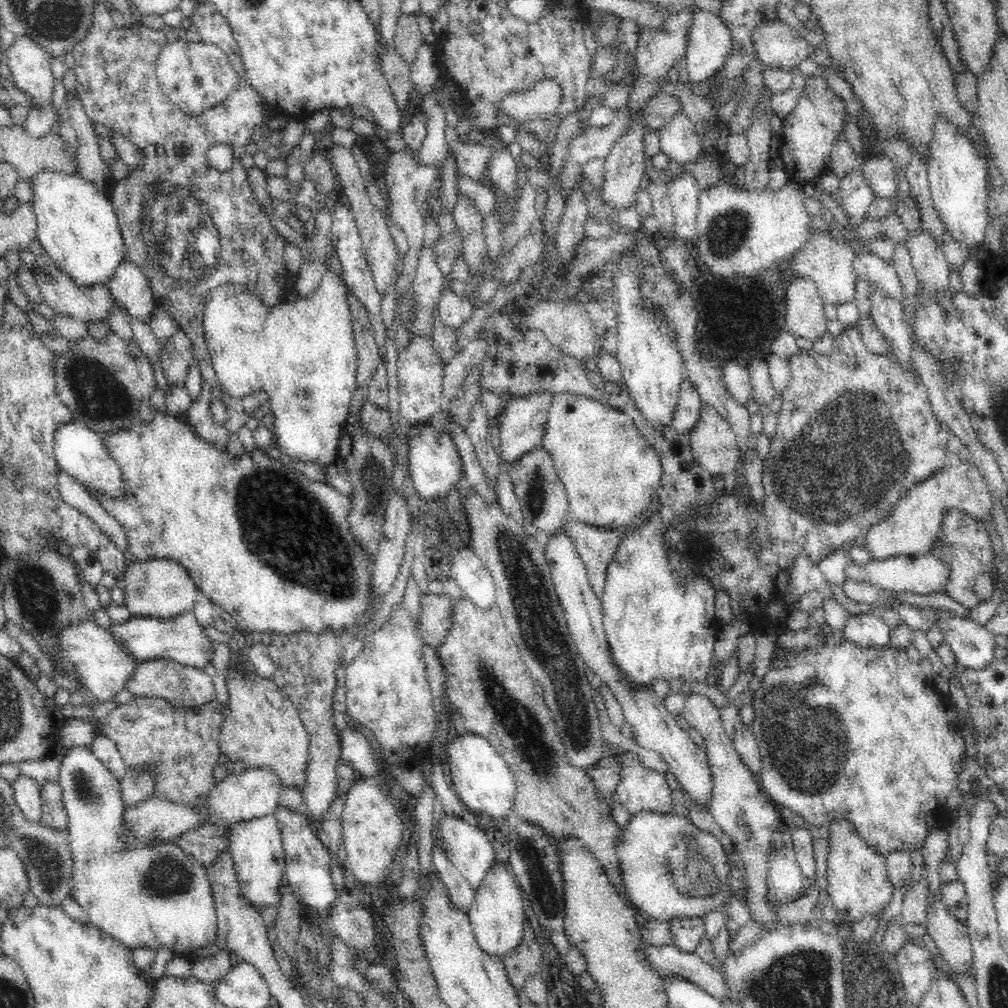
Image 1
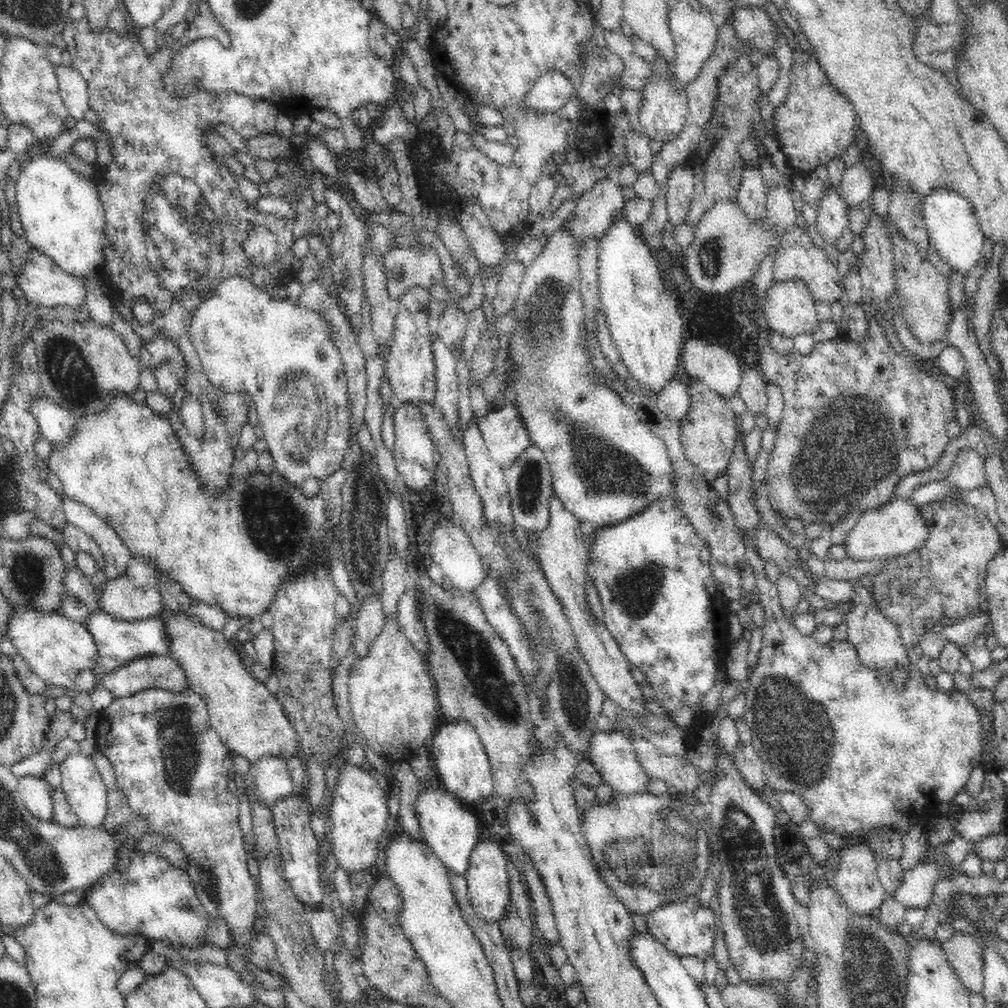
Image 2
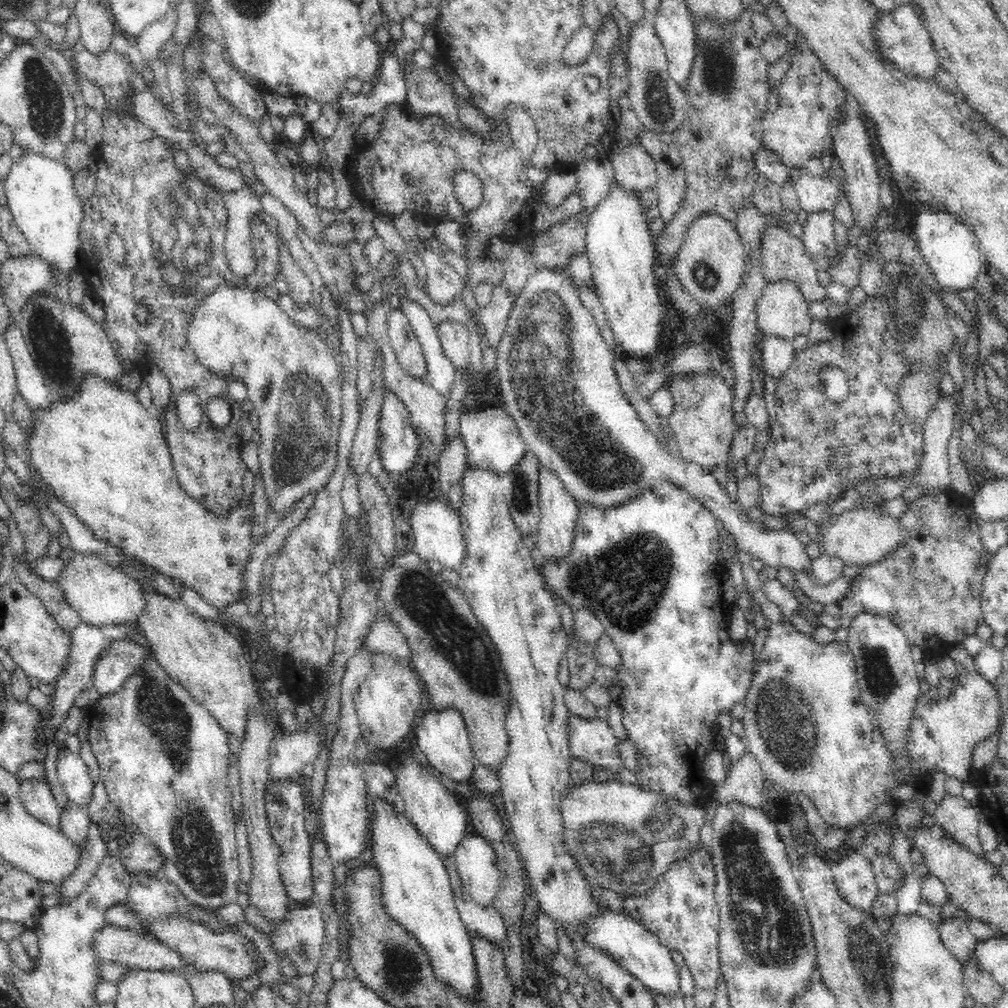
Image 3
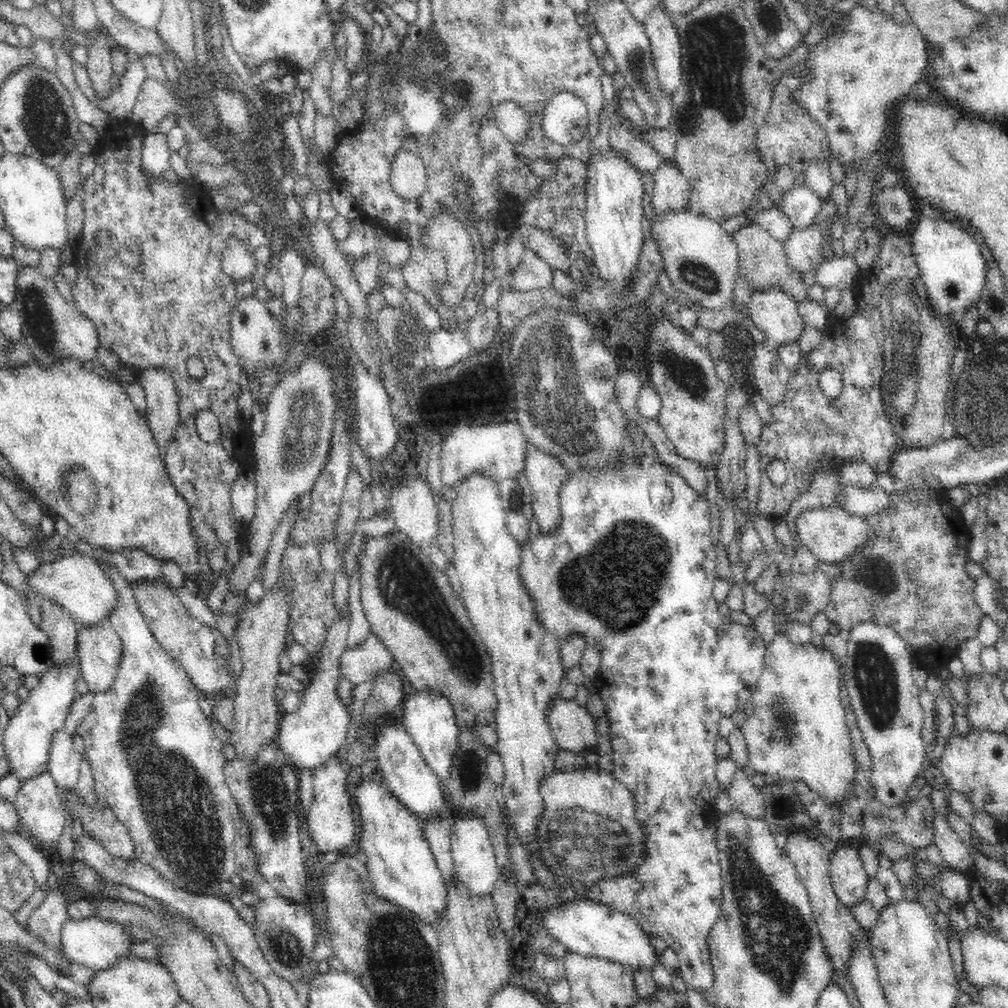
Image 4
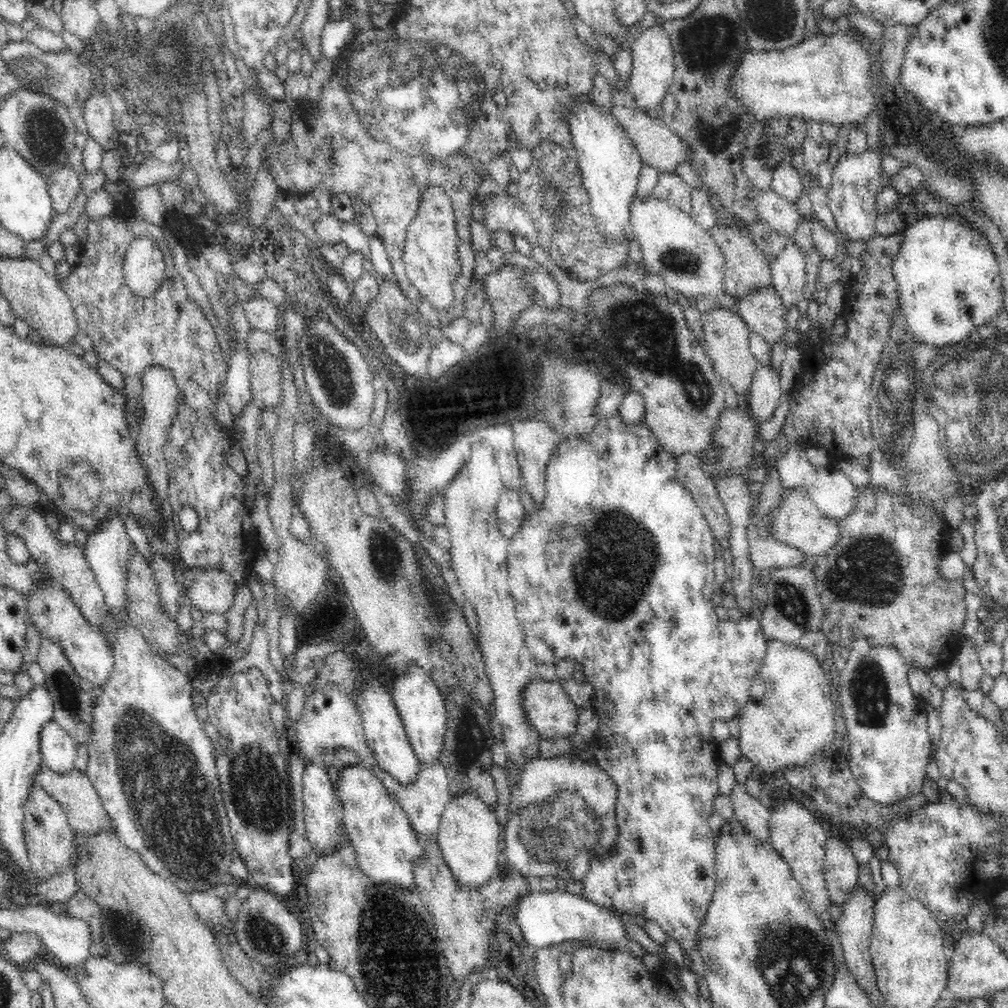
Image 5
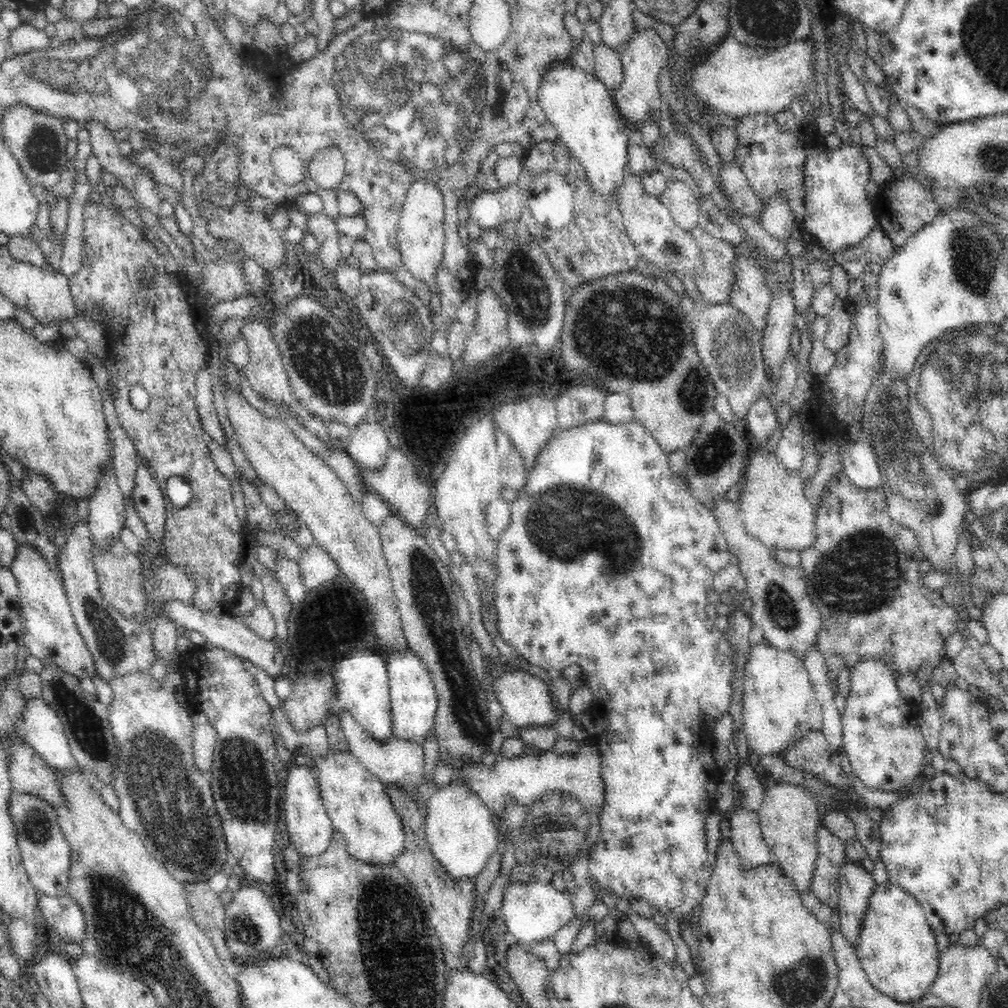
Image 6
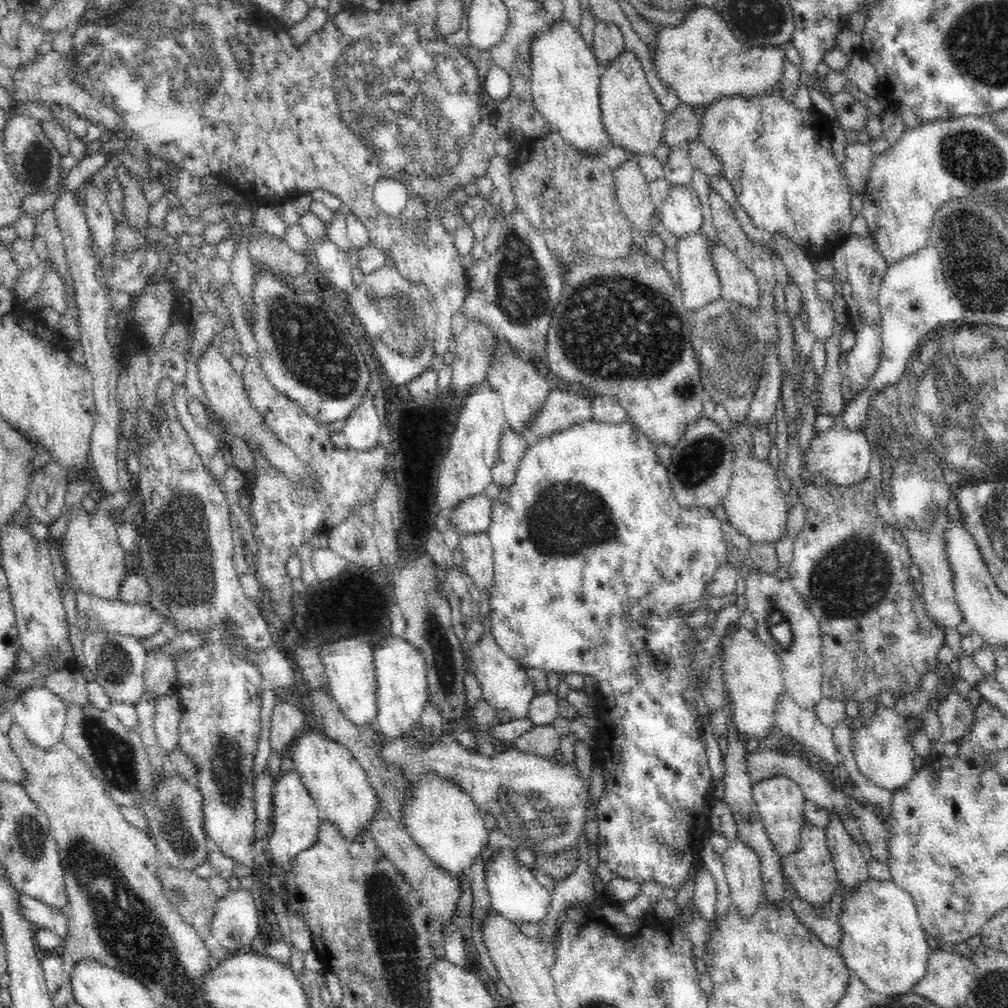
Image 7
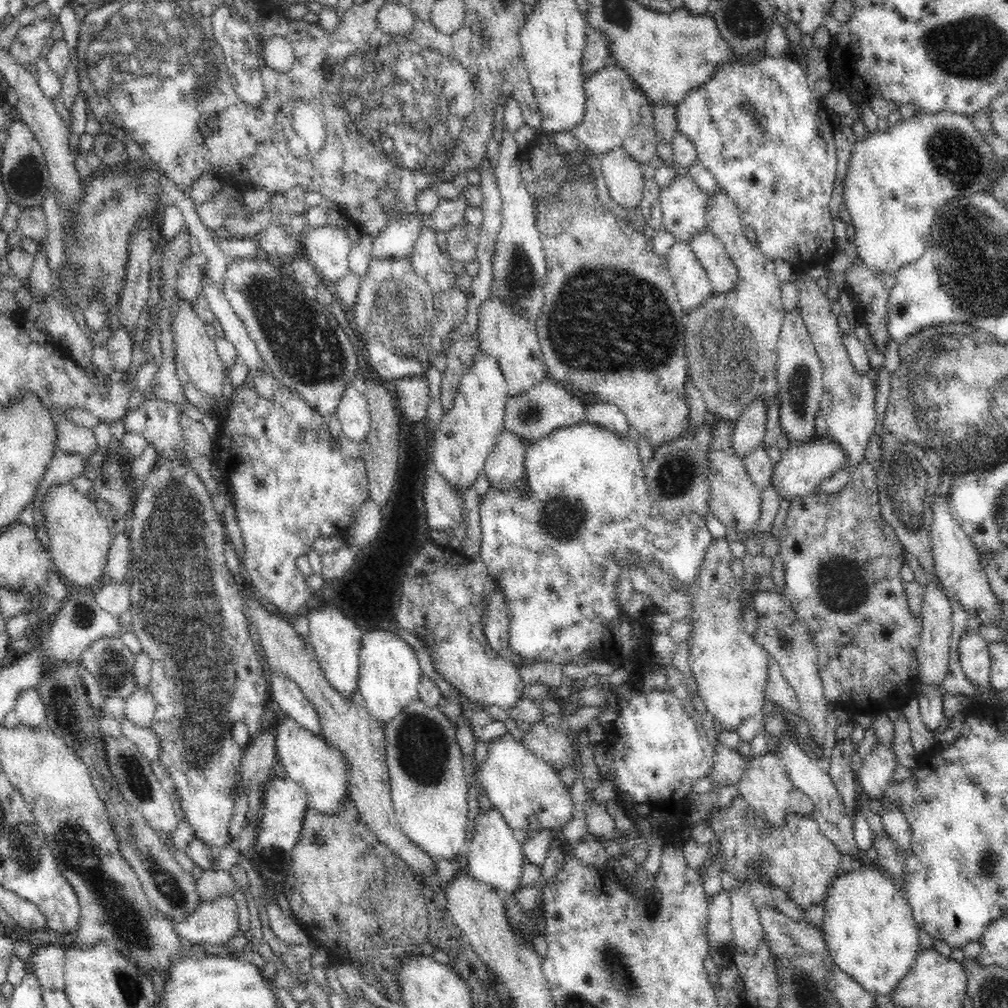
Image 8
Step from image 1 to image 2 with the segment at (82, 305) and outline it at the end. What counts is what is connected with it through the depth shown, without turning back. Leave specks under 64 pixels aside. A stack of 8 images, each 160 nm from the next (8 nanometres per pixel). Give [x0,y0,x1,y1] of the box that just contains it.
[16,250,88,308]

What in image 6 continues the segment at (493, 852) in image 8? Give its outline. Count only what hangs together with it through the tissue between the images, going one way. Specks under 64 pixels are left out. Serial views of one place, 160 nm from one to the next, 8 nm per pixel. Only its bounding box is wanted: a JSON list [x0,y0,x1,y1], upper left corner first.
[502,882,576,947]

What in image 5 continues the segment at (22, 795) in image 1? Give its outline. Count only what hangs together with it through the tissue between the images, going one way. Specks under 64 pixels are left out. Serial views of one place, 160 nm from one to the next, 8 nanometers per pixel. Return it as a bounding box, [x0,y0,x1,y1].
[24,783,74,880]

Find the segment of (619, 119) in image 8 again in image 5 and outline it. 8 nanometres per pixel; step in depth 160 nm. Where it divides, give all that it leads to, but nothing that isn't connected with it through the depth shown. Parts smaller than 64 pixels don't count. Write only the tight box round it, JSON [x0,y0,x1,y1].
[626,23,674,112]

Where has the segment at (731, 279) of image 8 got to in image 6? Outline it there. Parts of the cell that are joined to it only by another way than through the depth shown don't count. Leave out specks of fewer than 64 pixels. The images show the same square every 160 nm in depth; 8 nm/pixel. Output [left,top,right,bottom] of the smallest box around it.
[729,257,772,334]

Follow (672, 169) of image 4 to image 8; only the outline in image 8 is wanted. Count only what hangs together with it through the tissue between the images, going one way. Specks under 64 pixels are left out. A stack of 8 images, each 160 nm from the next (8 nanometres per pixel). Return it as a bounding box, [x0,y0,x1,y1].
[661,174,709,241]

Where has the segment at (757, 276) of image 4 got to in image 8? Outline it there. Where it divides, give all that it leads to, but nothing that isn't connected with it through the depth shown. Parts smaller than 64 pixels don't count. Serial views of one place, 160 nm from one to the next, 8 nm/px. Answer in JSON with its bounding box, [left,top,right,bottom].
[666,240,714,313]

